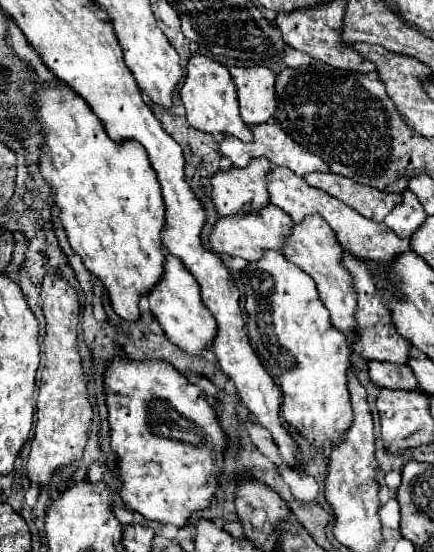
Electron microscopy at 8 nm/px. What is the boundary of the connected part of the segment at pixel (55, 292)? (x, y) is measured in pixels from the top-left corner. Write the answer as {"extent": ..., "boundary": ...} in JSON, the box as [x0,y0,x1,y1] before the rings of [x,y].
{"extent":[28,270,92,486],"boundary":[[[48,270],[42,278],[42,312],[46,318],[46,338],[44,338],[44,370],[38,390],[38,410],[34,440],[28,458],[28,476],[32,482],[46,486],[54,470],[62,464],[78,460],[86,446],[86,432],[92,422],[90,392],[86,386],[86,372],[78,352],[78,314],[80,300],[76,290],[58,274],[58,270]]]}

